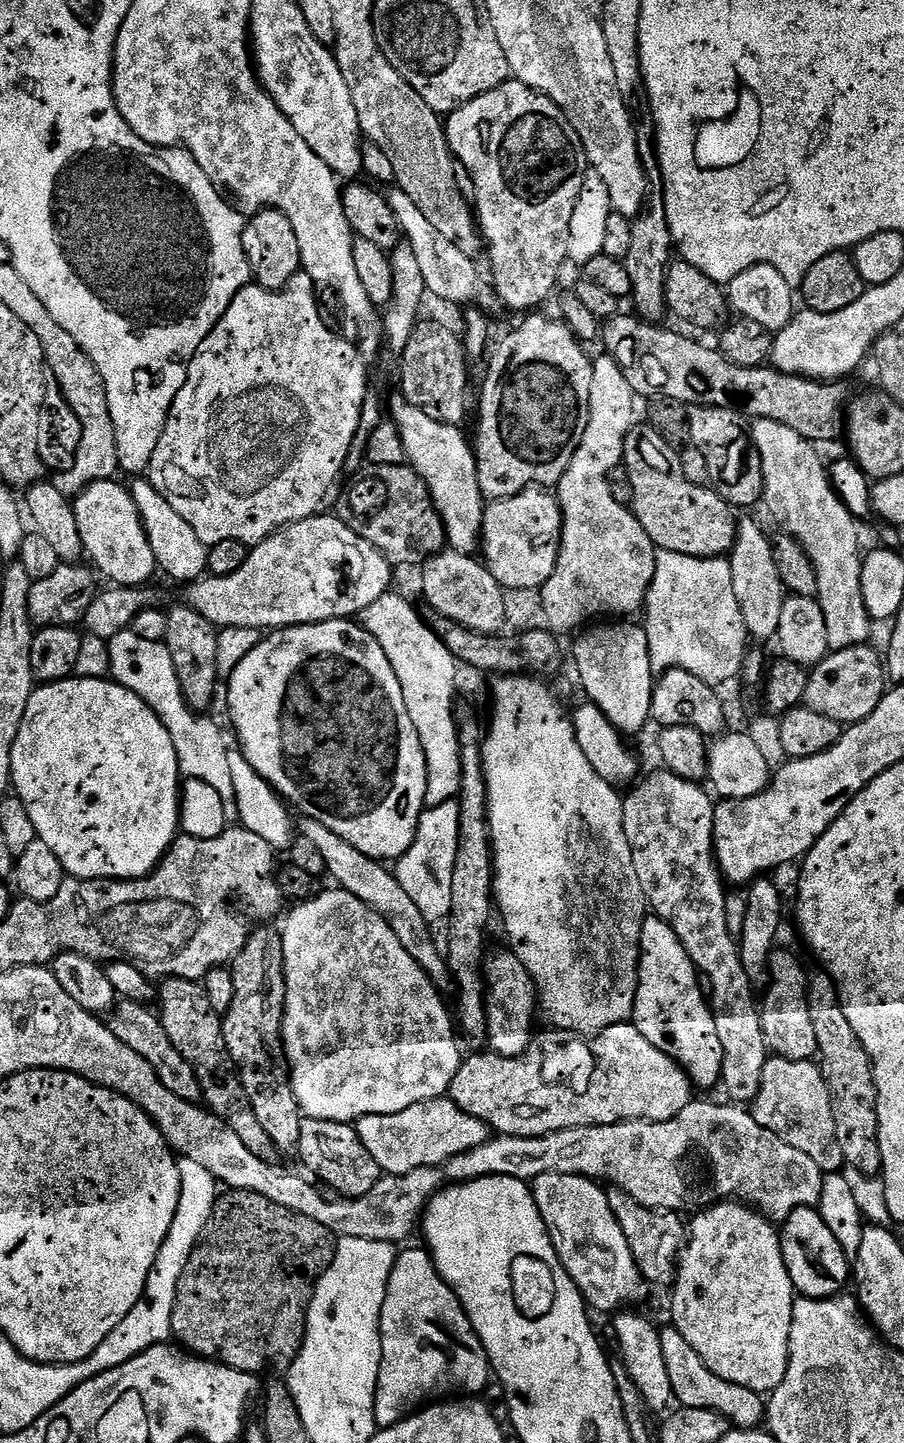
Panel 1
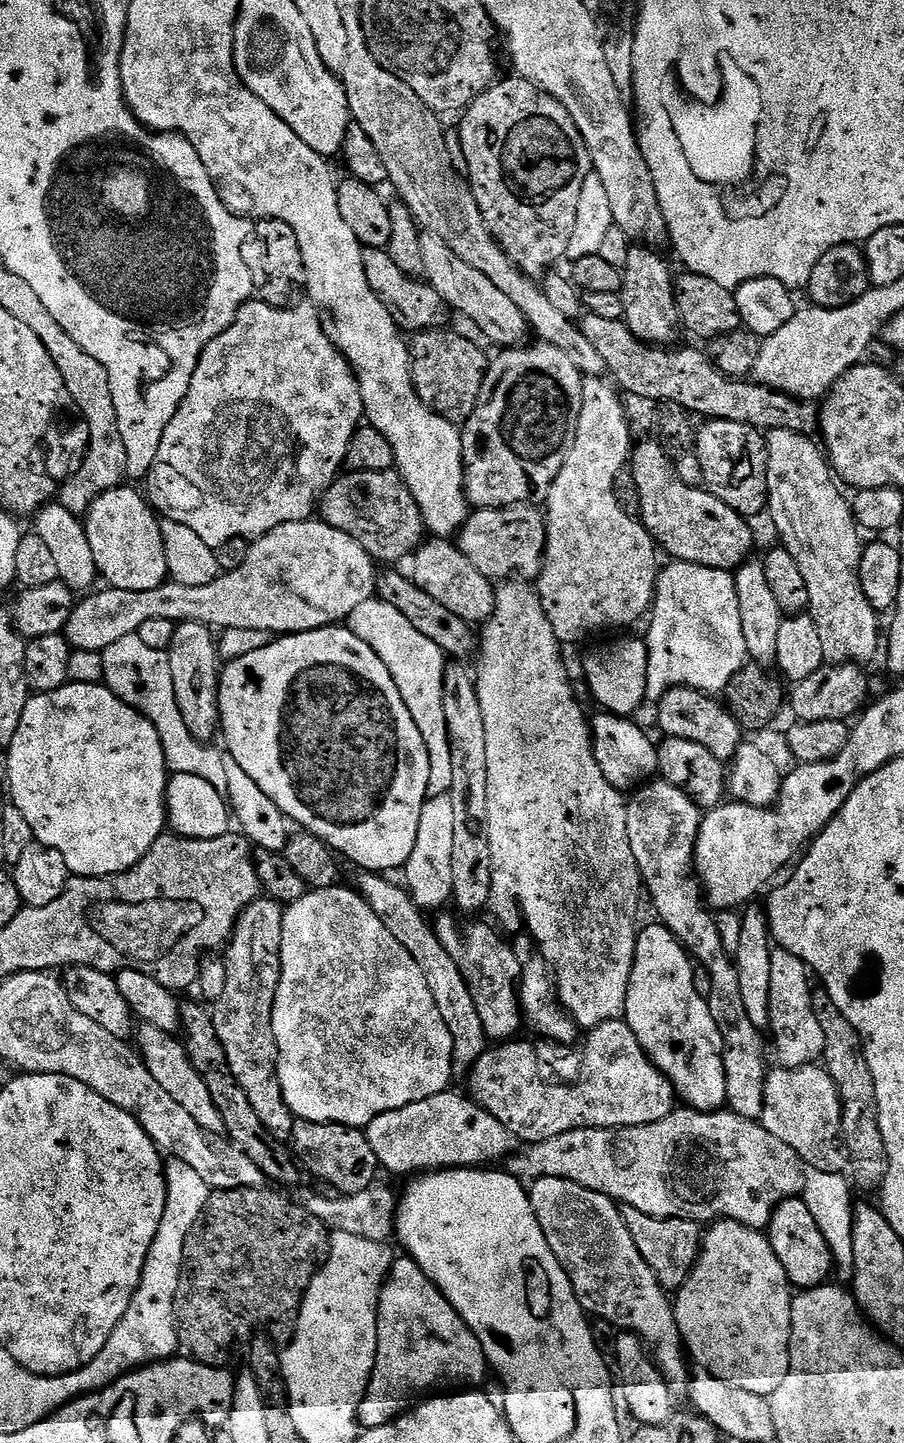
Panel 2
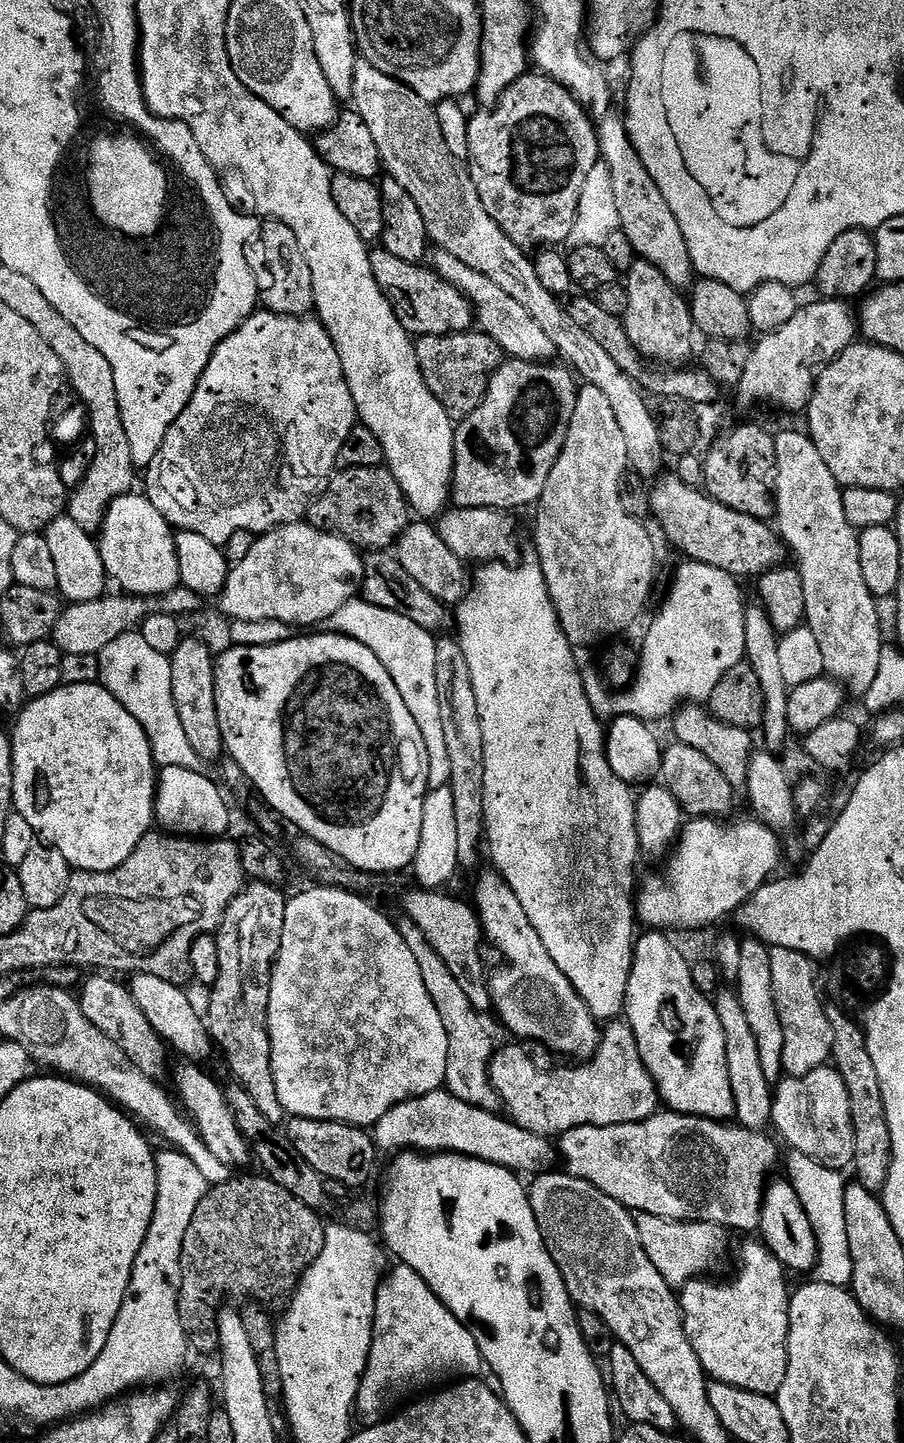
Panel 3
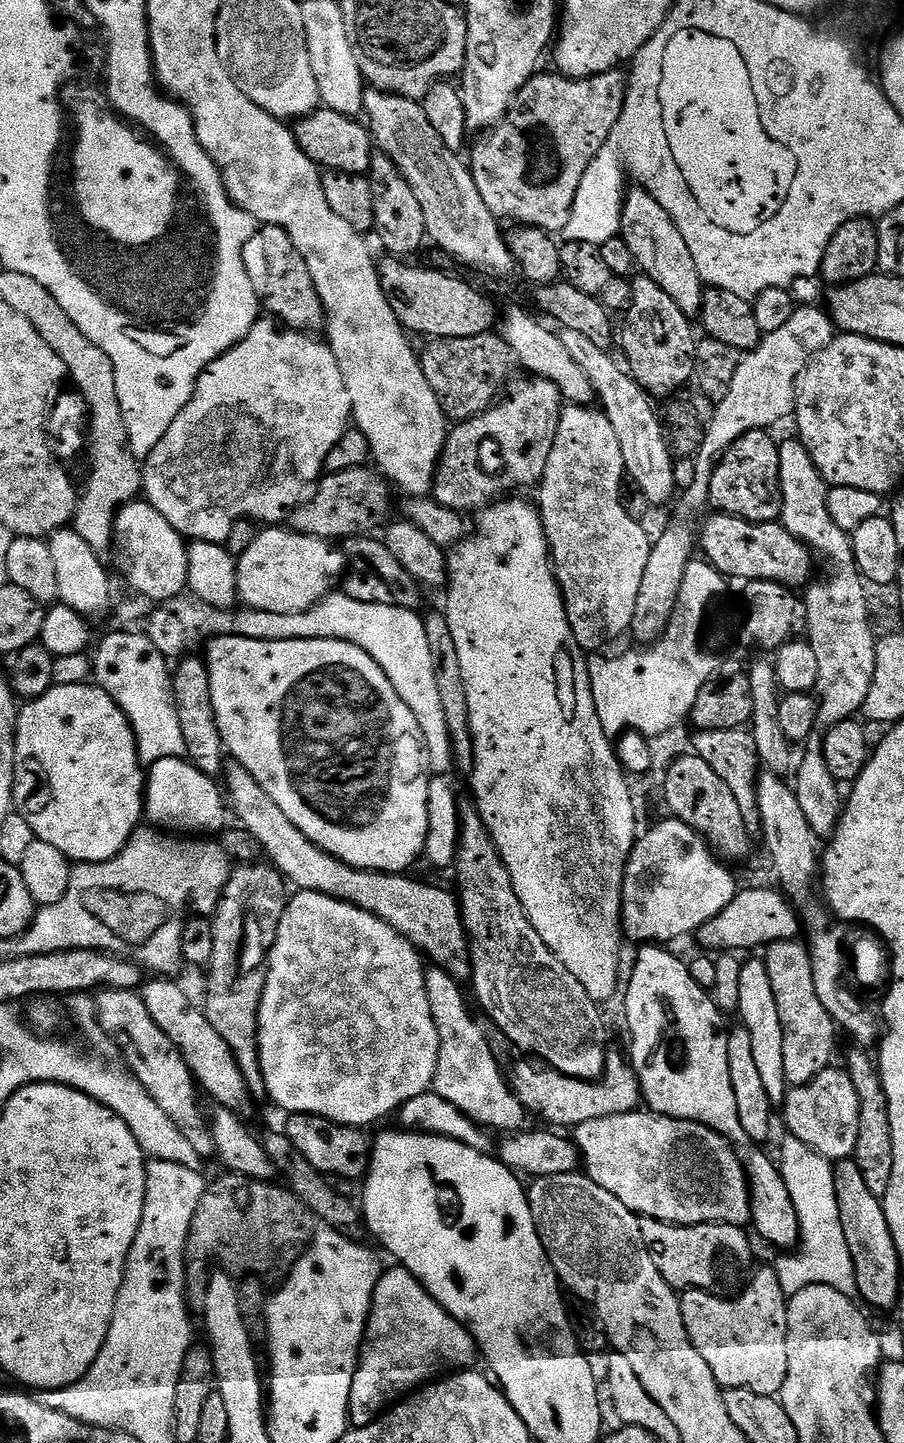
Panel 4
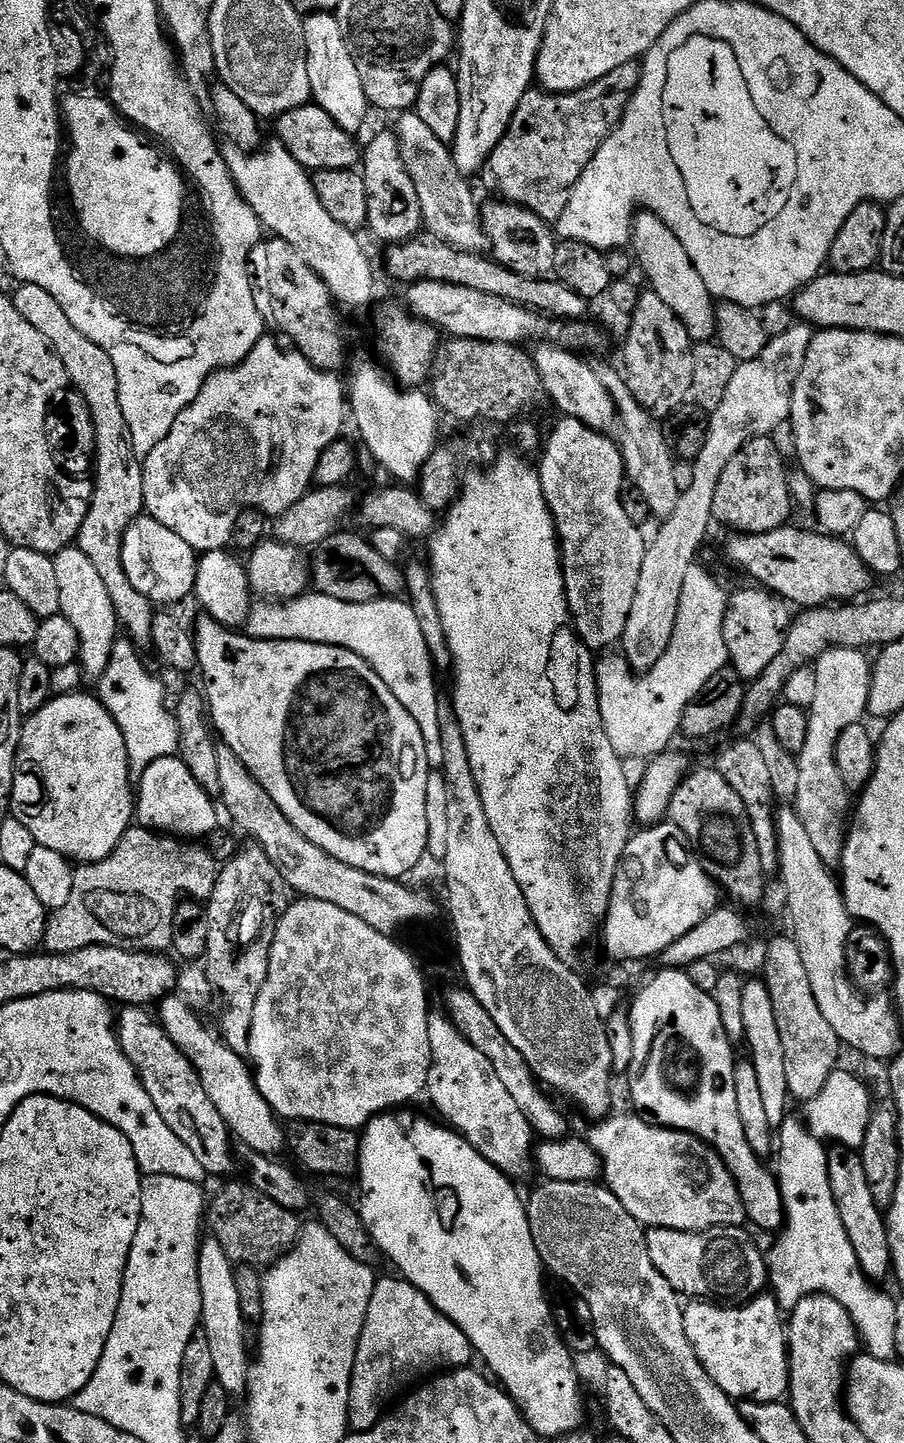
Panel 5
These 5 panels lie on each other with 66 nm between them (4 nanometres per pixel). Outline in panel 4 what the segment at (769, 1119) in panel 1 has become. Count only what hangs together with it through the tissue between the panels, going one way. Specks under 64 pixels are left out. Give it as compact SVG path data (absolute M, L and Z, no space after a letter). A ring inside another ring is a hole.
M839 1066L827 1068L808 1084L789 1089L782 1105L789 1135L805 1142L816 1153L833 1163L851 1159L858 1142L858 1106L860 1099L847 1069Z

